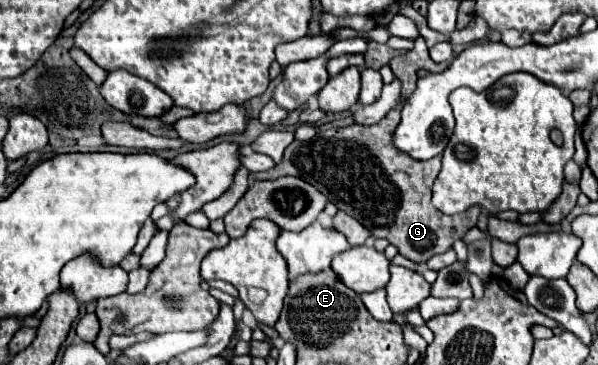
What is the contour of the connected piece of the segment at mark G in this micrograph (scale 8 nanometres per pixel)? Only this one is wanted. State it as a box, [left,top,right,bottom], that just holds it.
[254,109,480,263]

